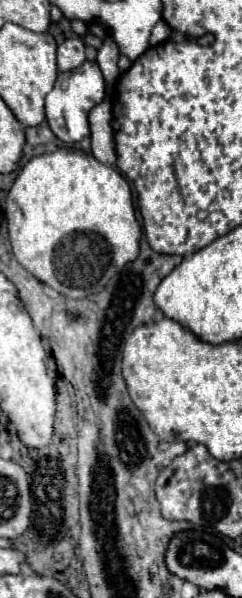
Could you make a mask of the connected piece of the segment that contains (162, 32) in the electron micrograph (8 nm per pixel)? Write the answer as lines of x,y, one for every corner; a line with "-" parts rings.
159,21
159,23
153,27
153,31
151,31
151,39
149,39
149,41
151,41
151,45
155,47
155,45
167,41
169,35
171,35
171,27
169,27
165,21

